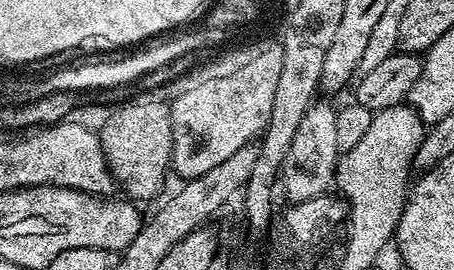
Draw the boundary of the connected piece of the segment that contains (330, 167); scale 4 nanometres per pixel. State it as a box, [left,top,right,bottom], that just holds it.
[282,100,342,202]

